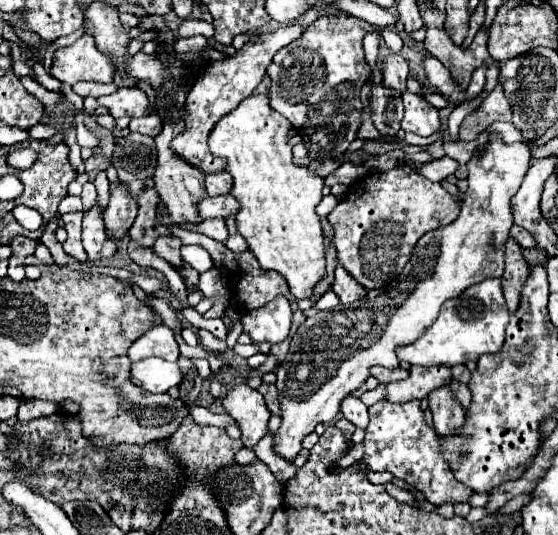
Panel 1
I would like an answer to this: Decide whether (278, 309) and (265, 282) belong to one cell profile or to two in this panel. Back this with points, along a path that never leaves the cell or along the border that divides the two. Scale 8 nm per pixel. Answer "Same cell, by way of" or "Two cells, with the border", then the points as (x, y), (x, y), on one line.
Two cells, with the border (243, 314), (266, 306), (276, 297), (284, 296), (288, 299), (292, 308), (289, 336), (281, 343), (272, 345)

